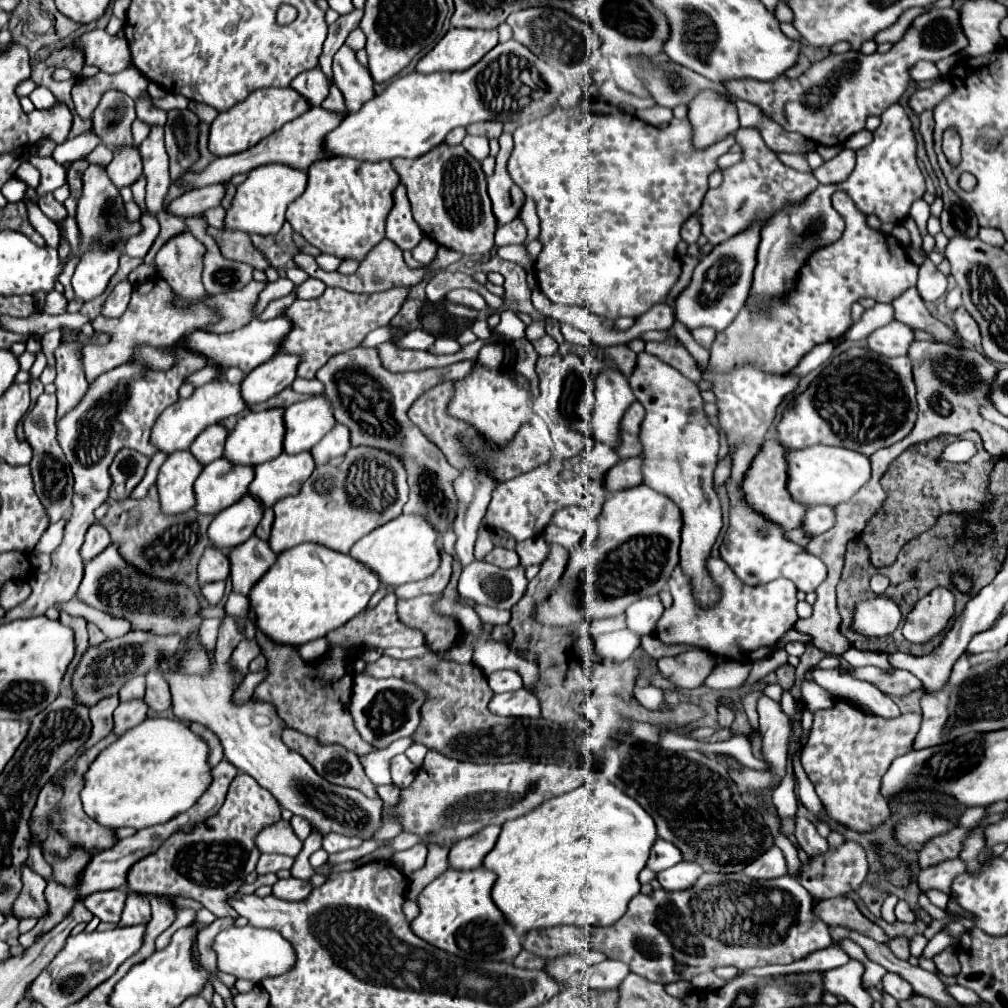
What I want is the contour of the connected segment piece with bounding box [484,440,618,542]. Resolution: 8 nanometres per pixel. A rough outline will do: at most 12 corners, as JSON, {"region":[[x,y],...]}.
{"region":[[596,440],[492,492],[484,524],[516,542],[544,532],[554,510],[598,516],[604,474],[618,462]]}

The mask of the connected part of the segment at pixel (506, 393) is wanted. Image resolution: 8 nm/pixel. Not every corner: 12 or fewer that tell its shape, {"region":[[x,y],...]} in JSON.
{"region":[[480,364],[450,414],[496,444],[530,418],[530,392]]}

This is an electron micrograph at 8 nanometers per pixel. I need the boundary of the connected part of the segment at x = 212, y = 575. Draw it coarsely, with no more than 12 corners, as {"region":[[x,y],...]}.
{"region":[[206,548],[198,562],[198,582],[226,580],[228,558]]}

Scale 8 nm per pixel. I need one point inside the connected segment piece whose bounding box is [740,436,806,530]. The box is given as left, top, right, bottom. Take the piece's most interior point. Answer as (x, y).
(764, 485)

